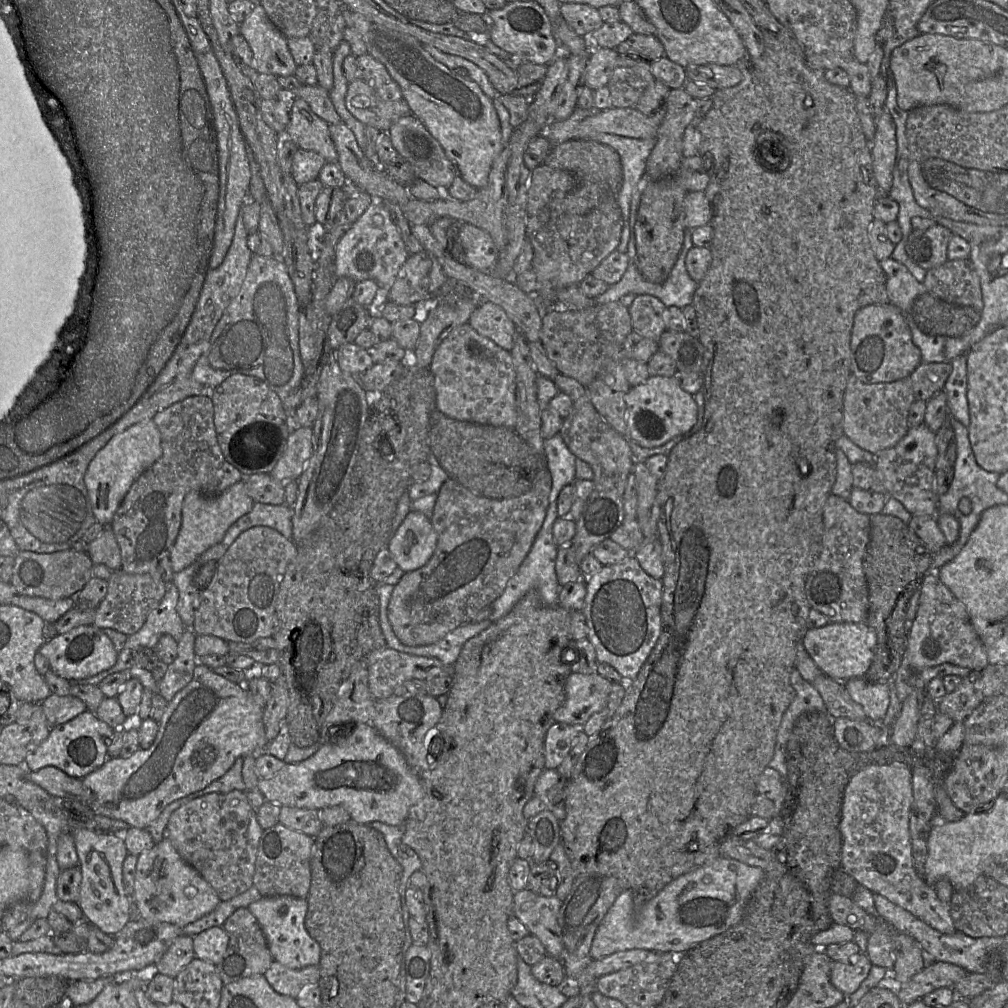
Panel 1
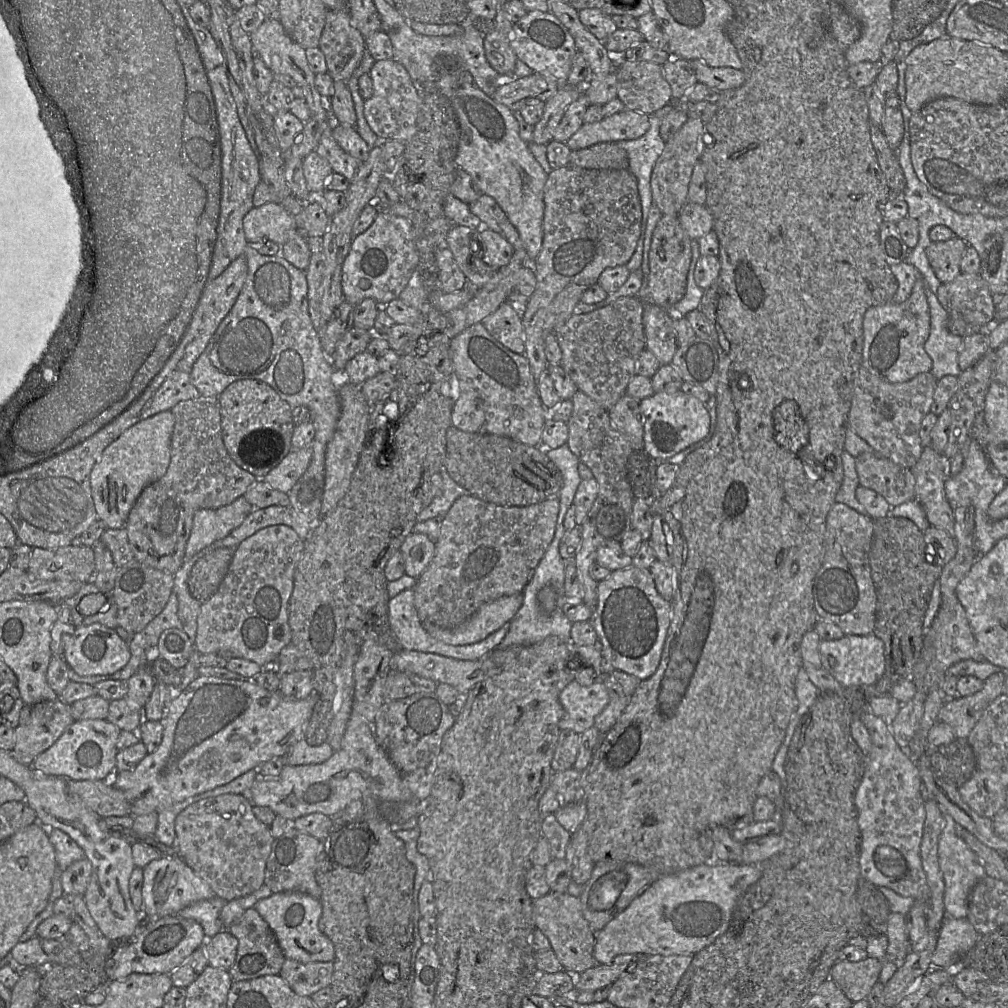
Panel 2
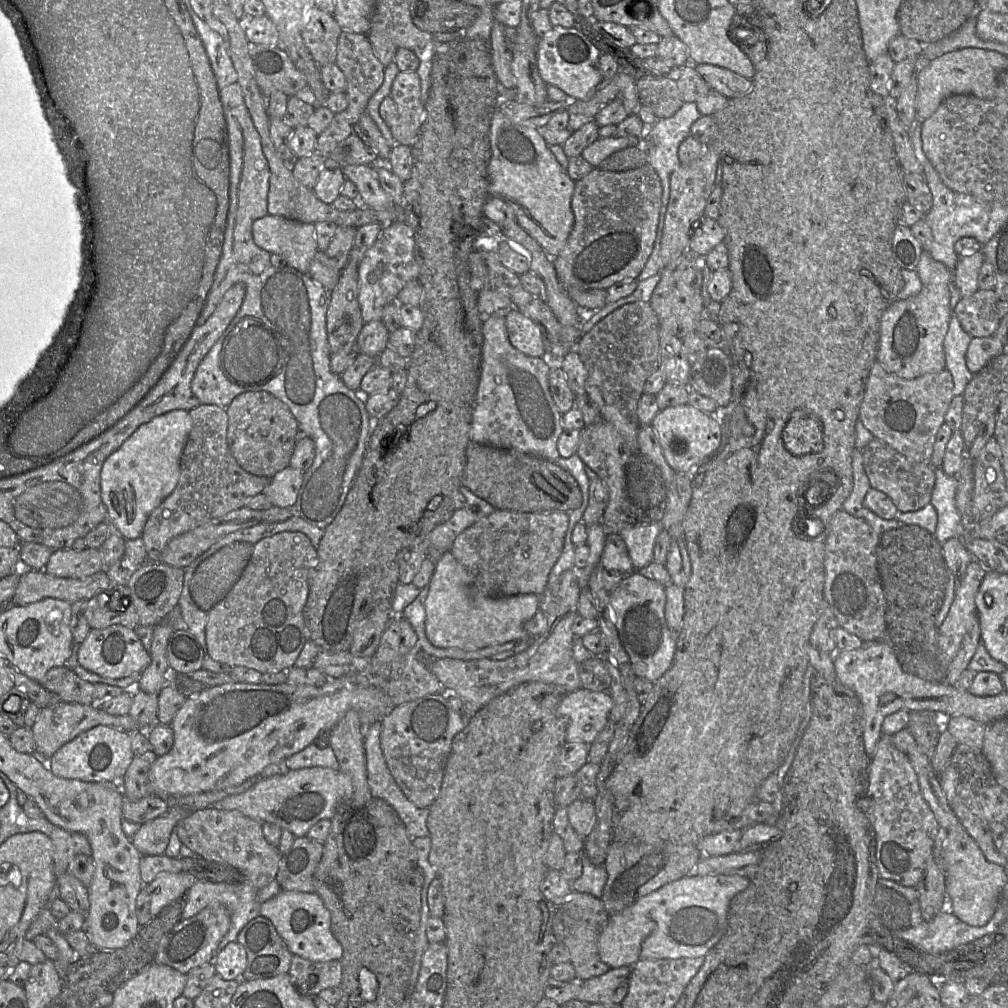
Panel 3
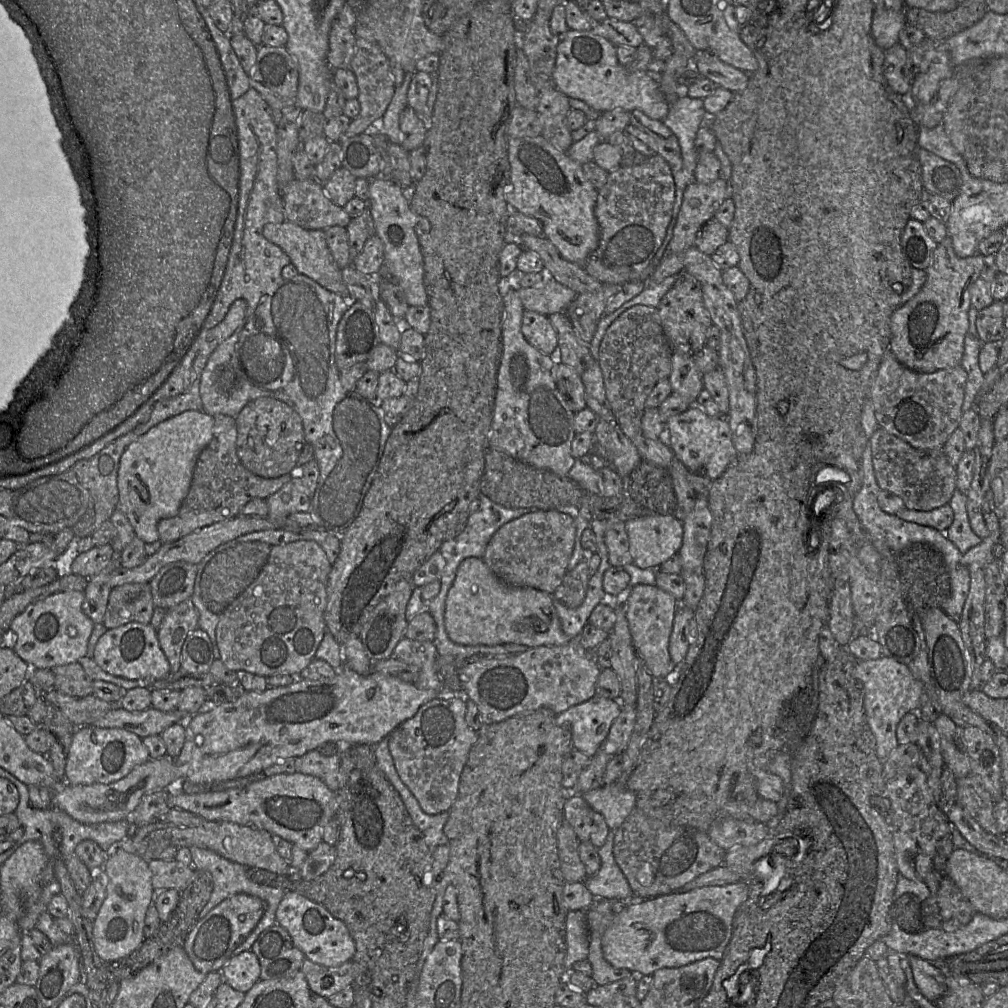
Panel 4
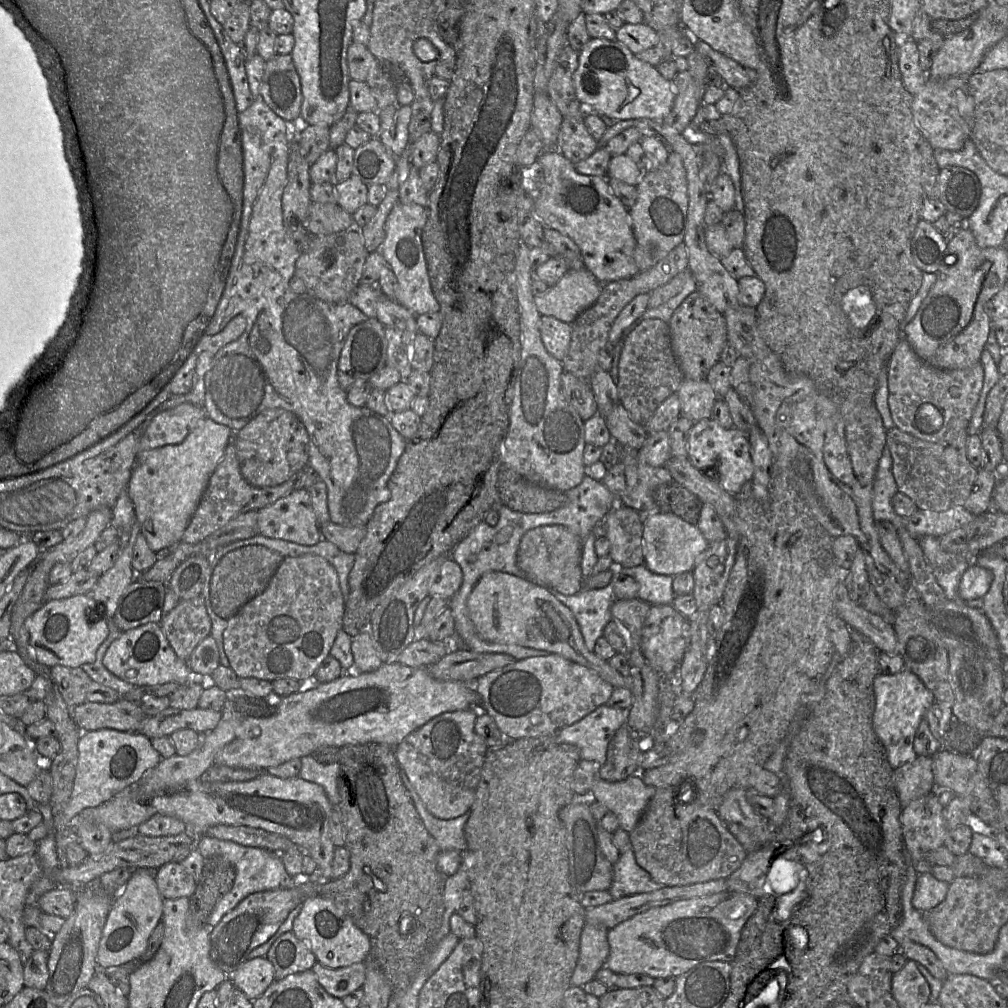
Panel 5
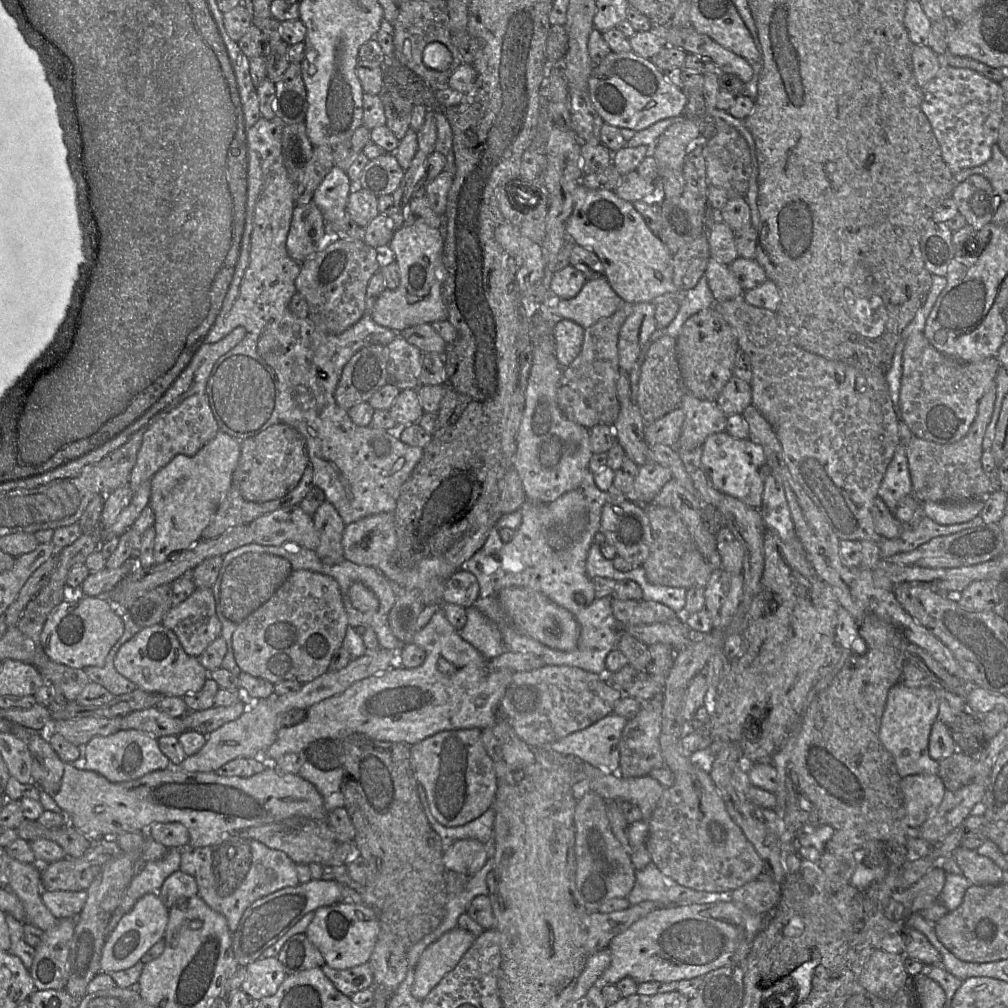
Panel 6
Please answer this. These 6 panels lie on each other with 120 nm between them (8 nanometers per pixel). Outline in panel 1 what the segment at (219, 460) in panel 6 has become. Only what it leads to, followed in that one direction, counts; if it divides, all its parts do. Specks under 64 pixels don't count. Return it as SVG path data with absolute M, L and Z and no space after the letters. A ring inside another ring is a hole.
M153 419L137 423L115 435L97 452L84 477L96 521L110 526L131 485L162 456L162 452L161 434Z

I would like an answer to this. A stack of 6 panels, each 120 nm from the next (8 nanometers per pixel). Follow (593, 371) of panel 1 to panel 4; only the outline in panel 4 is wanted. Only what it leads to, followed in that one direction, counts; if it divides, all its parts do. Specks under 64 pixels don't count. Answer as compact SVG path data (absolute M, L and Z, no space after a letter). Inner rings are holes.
M634 305L623 311L608 327L599 345L597 362L602 372L606 398L622 432L645 461L667 469L675 455L665 439L653 440L643 435L641 420L646 400L654 386L671 374L672 352L664 334L657 308Z

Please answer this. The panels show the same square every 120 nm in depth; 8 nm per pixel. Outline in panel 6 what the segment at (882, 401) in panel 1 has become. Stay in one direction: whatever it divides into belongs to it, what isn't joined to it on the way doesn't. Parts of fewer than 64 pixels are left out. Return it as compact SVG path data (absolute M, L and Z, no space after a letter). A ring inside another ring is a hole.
M916 332L903 350L900 420L920 439L940 444L959 441L975 420L979 402L994 384L1000 365L996 357L972 363L955 360L935 349L923 332Z

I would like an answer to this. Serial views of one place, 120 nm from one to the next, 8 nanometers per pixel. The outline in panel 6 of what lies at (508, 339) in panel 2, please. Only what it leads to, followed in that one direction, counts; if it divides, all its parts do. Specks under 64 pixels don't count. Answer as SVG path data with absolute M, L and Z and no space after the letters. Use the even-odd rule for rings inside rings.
M557 319L552 334L556 359L564 369L581 351L584 328L569 319Z

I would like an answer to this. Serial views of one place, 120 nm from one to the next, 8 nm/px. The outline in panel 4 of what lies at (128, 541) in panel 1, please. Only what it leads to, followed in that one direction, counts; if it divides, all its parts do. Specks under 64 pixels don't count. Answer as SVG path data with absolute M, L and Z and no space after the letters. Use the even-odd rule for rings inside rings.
M227 415L214 416L213 438L199 455L193 473L189 492L184 499L178 514L172 518L161 519L158 522L159 541L162 544L174 542L203 527L231 519L241 513L242 508L252 499L267 499L291 480L293 474L285 474L277 478L263 478L247 470L237 455L236 419Z

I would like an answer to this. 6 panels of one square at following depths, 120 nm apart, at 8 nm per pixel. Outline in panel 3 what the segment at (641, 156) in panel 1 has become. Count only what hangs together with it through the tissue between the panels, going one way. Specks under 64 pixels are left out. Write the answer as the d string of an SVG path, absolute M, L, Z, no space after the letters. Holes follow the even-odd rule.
M683 102L679 110L670 117L657 118L656 122L647 127L643 139L637 144L641 145L647 153L647 164L649 164L658 174L662 188L662 204L660 209L660 220L658 224L657 234L661 235L664 225L664 217L667 205L670 198L670 175L680 165L678 157L678 149L681 143L689 136L691 136L691 126L701 117L695 102Z

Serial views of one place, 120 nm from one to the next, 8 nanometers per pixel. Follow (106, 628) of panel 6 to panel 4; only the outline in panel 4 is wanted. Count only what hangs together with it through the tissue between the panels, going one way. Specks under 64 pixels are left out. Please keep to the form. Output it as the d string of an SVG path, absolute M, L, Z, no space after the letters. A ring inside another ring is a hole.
M64 591L58 592L49 597L41 599L35 604L29 606L12 621L10 625L10 631L5 632L5 644L3 644L3 646L8 646L9 648L12 648L15 651L15 653L25 662L27 662L32 669L51 669L55 666L78 662L78 660L85 656L87 653L88 641L94 629L93 621L89 617L87 617L82 610L84 598L85 594L82 591Z

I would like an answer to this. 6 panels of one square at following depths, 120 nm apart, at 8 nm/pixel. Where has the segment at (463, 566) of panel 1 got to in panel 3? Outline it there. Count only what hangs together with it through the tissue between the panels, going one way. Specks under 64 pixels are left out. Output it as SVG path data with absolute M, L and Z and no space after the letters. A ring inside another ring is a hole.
M495 509L461 532L449 552L472 576L472 596L495 598L520 594L540 595L548 583L551 569L562 554L568 526L569 516L562 511L538 513Z

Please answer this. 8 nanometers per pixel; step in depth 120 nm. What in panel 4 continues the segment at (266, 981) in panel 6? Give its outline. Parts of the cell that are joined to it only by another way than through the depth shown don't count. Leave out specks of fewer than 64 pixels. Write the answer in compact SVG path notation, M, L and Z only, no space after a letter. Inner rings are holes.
M251 950L234 954L221 968L225 981L240 992L248 992L260 980L260 963Z

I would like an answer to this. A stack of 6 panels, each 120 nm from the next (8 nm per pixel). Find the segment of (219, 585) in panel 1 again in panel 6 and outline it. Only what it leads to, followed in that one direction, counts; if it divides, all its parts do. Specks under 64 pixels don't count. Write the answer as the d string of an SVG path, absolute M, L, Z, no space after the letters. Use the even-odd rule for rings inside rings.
M293 570L267 602L237 624L232 635L234 658L242 672L268 680L272 684L285 680L305 684L328 672L334 652L342 647L348 625L337 581L318 572Z

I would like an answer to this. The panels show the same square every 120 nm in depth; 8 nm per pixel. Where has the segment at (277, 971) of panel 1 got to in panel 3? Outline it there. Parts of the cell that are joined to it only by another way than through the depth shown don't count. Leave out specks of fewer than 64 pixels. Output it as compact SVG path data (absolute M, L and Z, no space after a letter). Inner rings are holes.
M293 955L288 975L300 994L316 996L322 990L340 986L342 965L338 960L321 963Z

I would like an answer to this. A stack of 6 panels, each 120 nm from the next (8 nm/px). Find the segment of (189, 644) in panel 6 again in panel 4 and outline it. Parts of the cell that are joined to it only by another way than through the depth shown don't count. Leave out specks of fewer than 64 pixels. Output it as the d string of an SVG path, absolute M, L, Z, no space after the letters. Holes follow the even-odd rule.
M191 600L167 610L157 634L171 673L181 670L183 643L192 631L199 628L198 621L199 613Z

